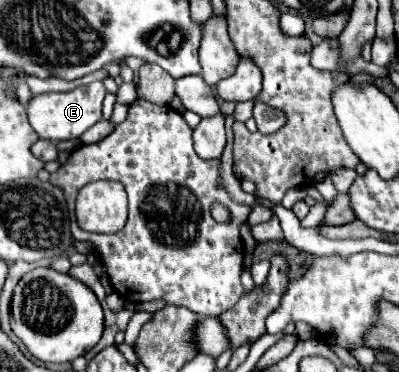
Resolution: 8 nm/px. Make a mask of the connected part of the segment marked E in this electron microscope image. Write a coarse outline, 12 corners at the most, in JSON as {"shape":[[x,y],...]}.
{"shape":[[102,82],[34,96],[30,126],[52,142],[102,118]]}

